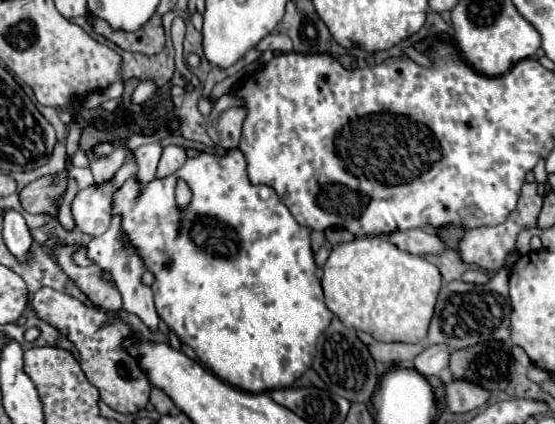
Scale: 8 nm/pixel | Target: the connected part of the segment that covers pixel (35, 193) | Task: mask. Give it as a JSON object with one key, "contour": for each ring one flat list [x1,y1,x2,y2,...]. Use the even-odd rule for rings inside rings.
{"contour":[[67,170,57,172,57,184,53,184,53,176,41,176,35,182,27,184,21,192,21,204,29,214,49,214,57,216,59,208,55,206,57,198,63,198,67,190]]}

